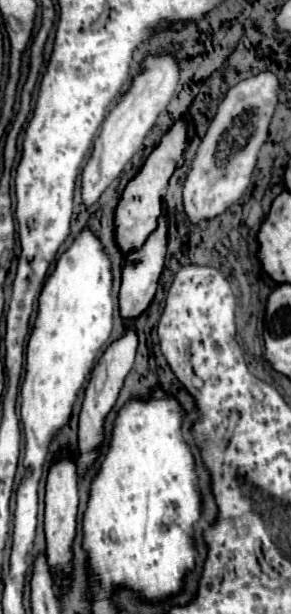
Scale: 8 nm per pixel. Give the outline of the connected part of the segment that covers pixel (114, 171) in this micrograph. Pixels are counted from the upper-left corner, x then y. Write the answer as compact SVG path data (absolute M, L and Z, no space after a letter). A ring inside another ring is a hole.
M161 55L161 57L147 57L143 63L143 73L135 77L127 95L111 109L107 119L103 121L101 135L95 141L93 153L89 163L83 169L83 191L81 197L87 205L93 205L101 193L111 185L113 179L119 177L127 161L143 147L145 135L151 131L159 113L167 107L169 99L175 93L179 81L179 67L175 55Z

